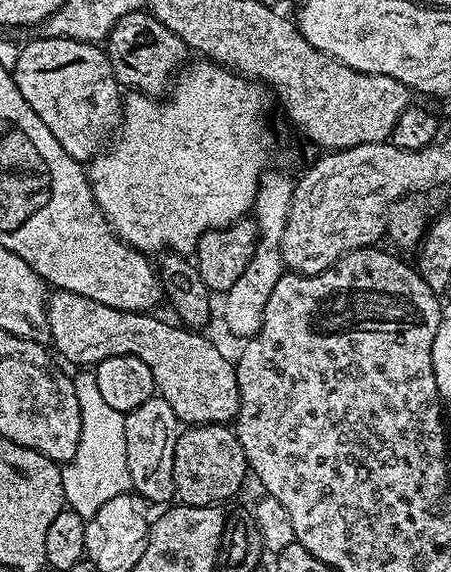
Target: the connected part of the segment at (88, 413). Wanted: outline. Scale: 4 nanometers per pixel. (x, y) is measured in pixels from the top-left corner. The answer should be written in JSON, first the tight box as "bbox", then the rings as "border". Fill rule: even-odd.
{"bbox":[62,369,131,520],"border":[[[82,369],[73,376],[80,401],[80,445],[73,459],[62,467],[62,484],[69,510],[90,520],[108,501],[131,490],[128,458],[125,452],[125,419],[121,411],[104,402],[93,370]]]}

